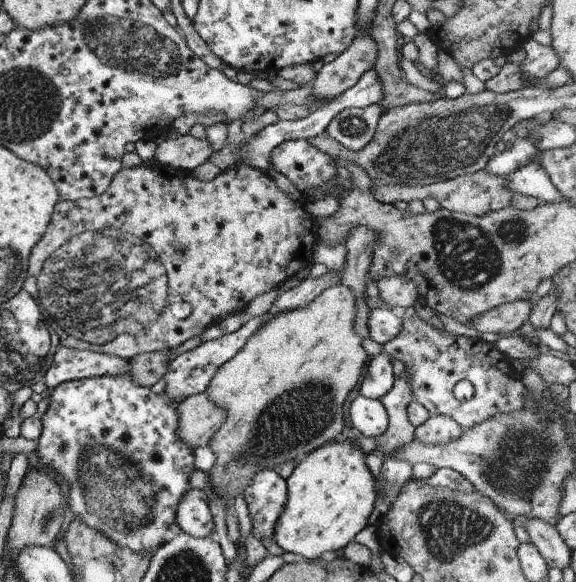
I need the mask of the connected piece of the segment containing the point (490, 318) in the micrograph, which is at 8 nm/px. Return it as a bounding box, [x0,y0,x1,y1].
[470,300,530,334]

